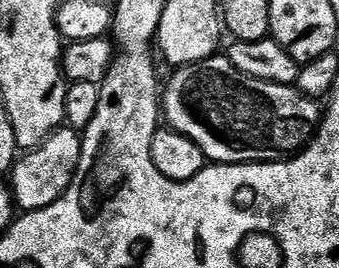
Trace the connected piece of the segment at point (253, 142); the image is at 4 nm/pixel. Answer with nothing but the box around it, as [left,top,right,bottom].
[162,55,322,165]

